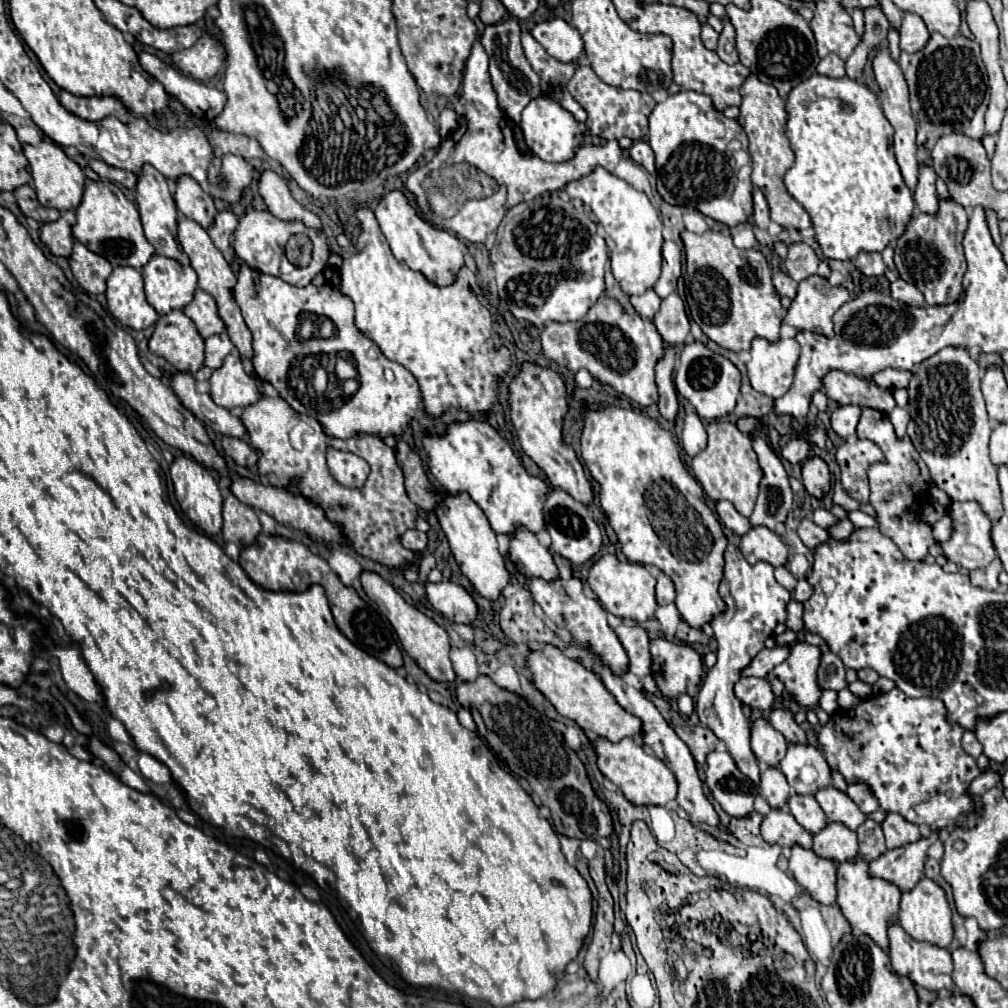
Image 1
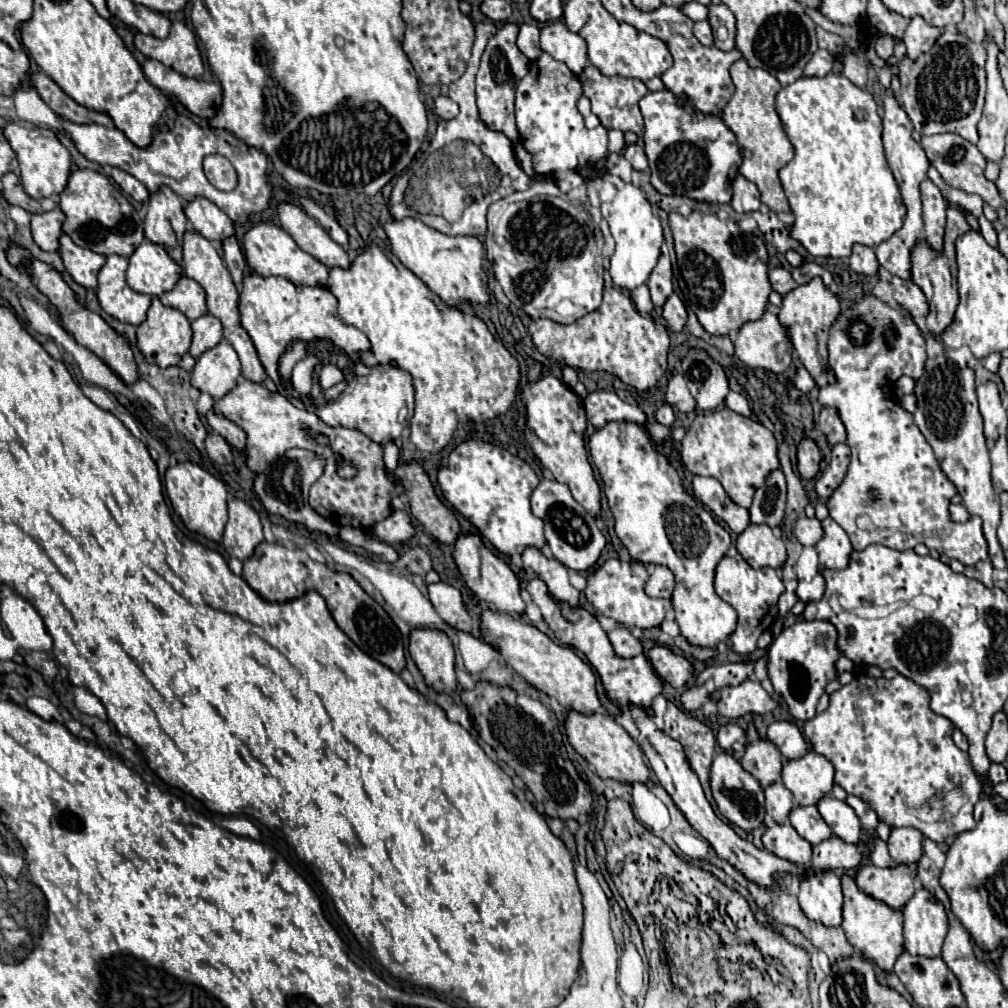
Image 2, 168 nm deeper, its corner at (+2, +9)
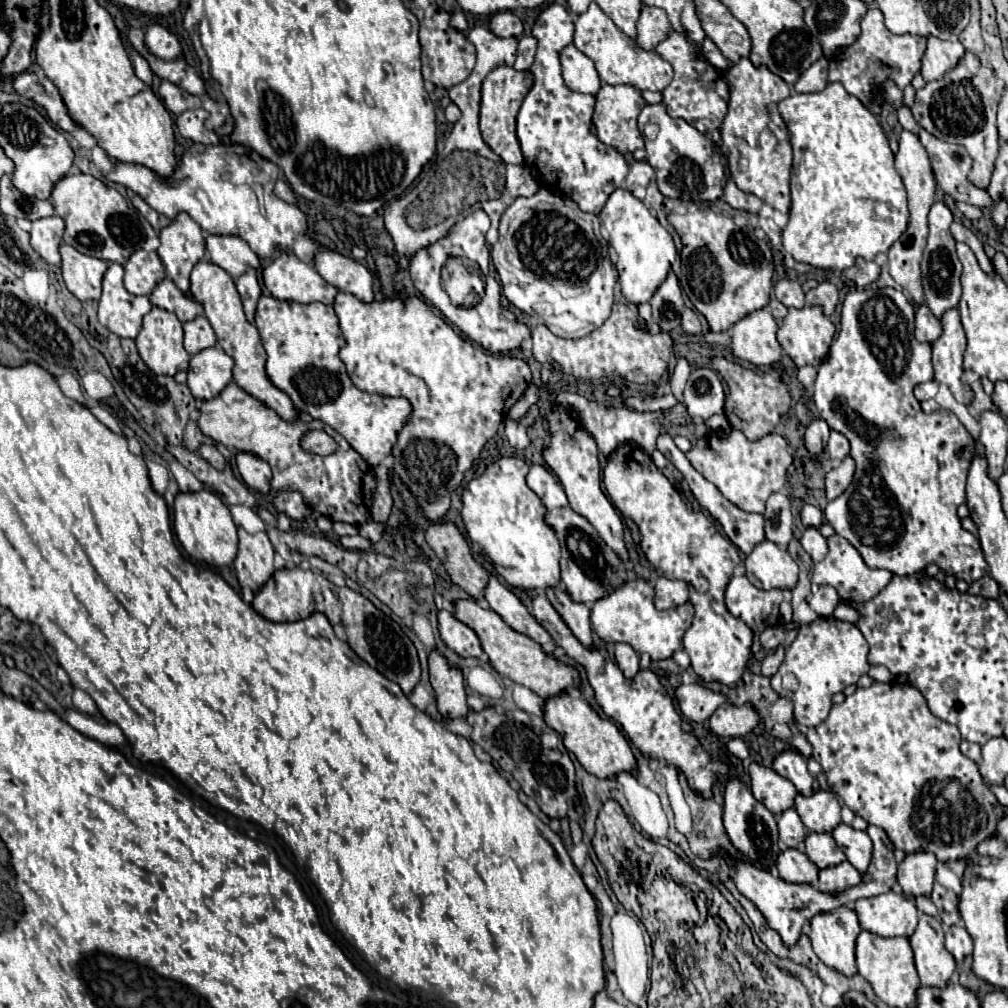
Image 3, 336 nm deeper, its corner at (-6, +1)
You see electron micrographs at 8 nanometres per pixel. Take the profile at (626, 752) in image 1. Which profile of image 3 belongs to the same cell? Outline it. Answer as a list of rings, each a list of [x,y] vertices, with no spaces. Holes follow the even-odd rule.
[[[567,692],[551,696],[543,704],[543,718],[553,728],[569,752],[575,754],[579,764],[597,778],[611,778],[619,772],[635,772],[635,756],[621,730],[611,720],[603,720],[583,698],[575,698]]]

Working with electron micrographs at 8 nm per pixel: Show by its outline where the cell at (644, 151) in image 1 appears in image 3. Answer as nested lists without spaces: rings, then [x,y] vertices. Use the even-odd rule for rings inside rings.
[[[643,160],[643,162],[633,162],[631,168],[629,168],[629,174],[627,174],[627,184],[625,184],[625,188],[631,190],[631,192],[633,192],[637,186],[647,188],[649,182],[653,180],[653,176],[655,176],[655,172],[653,172],[653,168],[651,168],[645,160]]]

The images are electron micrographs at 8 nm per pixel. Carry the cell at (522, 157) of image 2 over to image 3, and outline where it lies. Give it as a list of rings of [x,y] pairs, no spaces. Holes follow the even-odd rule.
[[[540,186],[533,197],[518,197],[507,208],[499,222],[499,238],[490,251],[505,298],[521,312],[541,318],[543,324],[561,338],[583,338],[599,328],[611,314],[613,286],[617,283],[607,248],[601,246],[593,230],[595,215],[589,213],[589,219],[579,216],[582,216],[582,211],[573,200],[557,196]]]

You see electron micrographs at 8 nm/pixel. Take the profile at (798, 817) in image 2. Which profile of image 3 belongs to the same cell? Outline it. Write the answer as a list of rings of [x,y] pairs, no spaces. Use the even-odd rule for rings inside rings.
[[[811,832],[807,838],[805,838],[805,854],[807,858],[819,868],[829,868],[829,866],[837,866],[845,860],[845,854],[843,850],[835,844],[833,836],[831,834],[817,834],[817,832]]]

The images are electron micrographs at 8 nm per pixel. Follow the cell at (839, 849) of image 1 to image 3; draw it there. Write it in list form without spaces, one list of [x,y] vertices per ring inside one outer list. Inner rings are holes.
[[[841,862],[837,866],[831,866],[819,872],[817,890],[829,892],[829,894],[841,894],[859,882],[861,882],[861,874],[849,862]]]

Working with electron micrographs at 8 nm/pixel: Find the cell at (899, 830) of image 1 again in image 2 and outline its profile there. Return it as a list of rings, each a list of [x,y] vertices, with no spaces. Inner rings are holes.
[[[891,828],[887,846],[895,862],[917,862],[921,858],[923,834],[917,828]]]

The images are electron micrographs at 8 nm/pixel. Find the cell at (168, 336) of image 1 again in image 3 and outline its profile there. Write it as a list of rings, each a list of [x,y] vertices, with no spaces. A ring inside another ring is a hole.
[[[151,308],[143,316],[143,328],[135,338],[137,352],[155,374],[175,376],[189,366],[189,354],[183,348],[183,328],[175,314]]]

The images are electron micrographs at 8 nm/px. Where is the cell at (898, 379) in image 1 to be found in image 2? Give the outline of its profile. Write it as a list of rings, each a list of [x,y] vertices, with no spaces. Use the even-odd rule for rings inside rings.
[[[869,294],[863,296],[853,312],[833,324],[829,336],[829,364],[835,372],[835,382],[821,388],[819,402],[839,410],[847,428],[851,462],[843,484],[827,500],[829,516],[835,522],[831,518],[823,520],[825,534],[817,542],[819,568],[841,570],[847,566],[853,548],[865,550],[873,542],[895,548],[895,512],[899,510],[907,512],[907,516],[899,516],[899,548],[909,550],[921,542],[947,558],[961,560],[965,566],[987,560],[987,540],[983,538],[979,516],[971,516],[963,524],[949,520],[947,508],[951,496],[955,496],[955,486],[943,474],[931,446],[913,424],[913,416],[897,400],[887,400],[881,390],[889,380],[899,380],[901,376],[918,380],[922,376],[927,354],[919,328]],[[853,318],[865,320],[871,328],[869,342],[861,348],[853,346],[845,336],[845,328]]]

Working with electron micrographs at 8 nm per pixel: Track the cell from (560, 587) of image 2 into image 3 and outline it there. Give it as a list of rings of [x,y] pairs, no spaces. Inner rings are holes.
[[[547,588],[547,600],[551,606],[557,610],[557,614],[563,618],[563,622],[569,626],[569,630],[575,634],[575,638],[585,646],[585,648],[595,648],[593,646],[593,632],[591,632],[591,622],[589,622],[589,608],[585,604],[575,604],[565,588]]]

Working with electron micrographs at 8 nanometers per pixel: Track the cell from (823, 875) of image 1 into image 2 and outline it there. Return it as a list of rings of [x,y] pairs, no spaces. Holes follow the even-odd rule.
[[[803,868],[803,872],[815,872],[815,876],[807,876],[807,880],[799,882],[799,904],[807,918],[817,920],[825,926],[841,924],[841,882],[835,870],[815,870]]]

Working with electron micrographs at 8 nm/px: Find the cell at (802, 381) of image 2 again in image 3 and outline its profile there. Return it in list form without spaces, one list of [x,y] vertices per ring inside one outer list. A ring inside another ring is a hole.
[[[803,366],[803,368],[799,368],[799,380],[801,380],[801,384],[805,386],[805,388],[809,388],[809,386],[813,386],[813,382],[815,382],[815,376],[817,376],[817,368],[815,366]]]

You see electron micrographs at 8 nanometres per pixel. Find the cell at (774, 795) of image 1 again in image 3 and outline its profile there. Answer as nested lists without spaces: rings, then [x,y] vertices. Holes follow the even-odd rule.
[[[795,808],[785,810],[785,812],[777,818],[777,824],[779,824],[781,842],[783,842],[787,848],[797,848],[797,846],[805,840],[805,836],[807,836],[807,828],[805,828],[805,824],[799,820],[799,814],[795,812]]]

